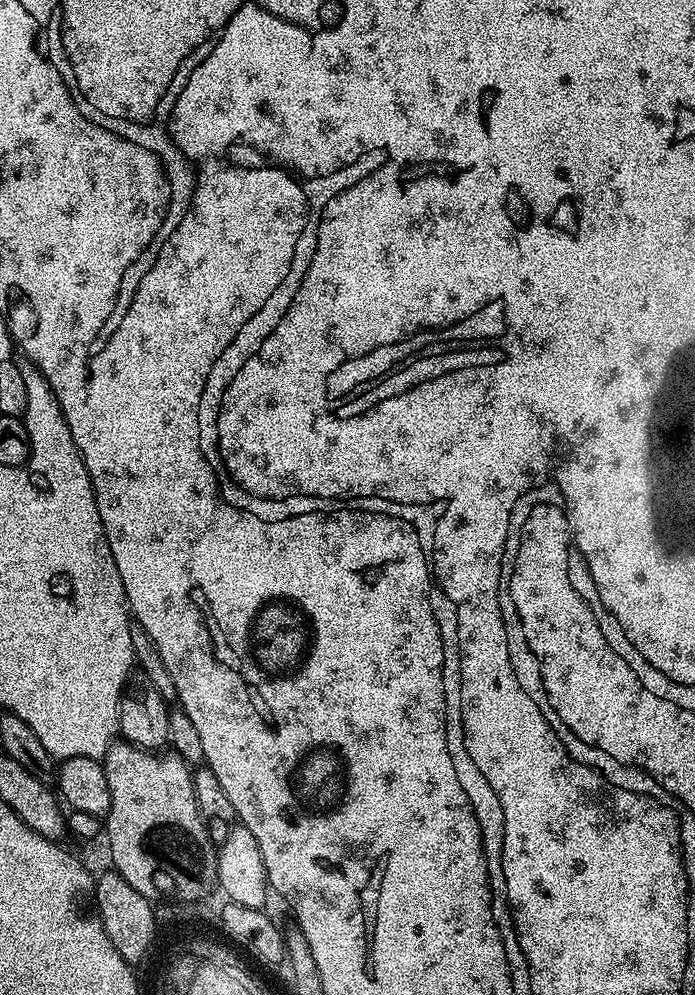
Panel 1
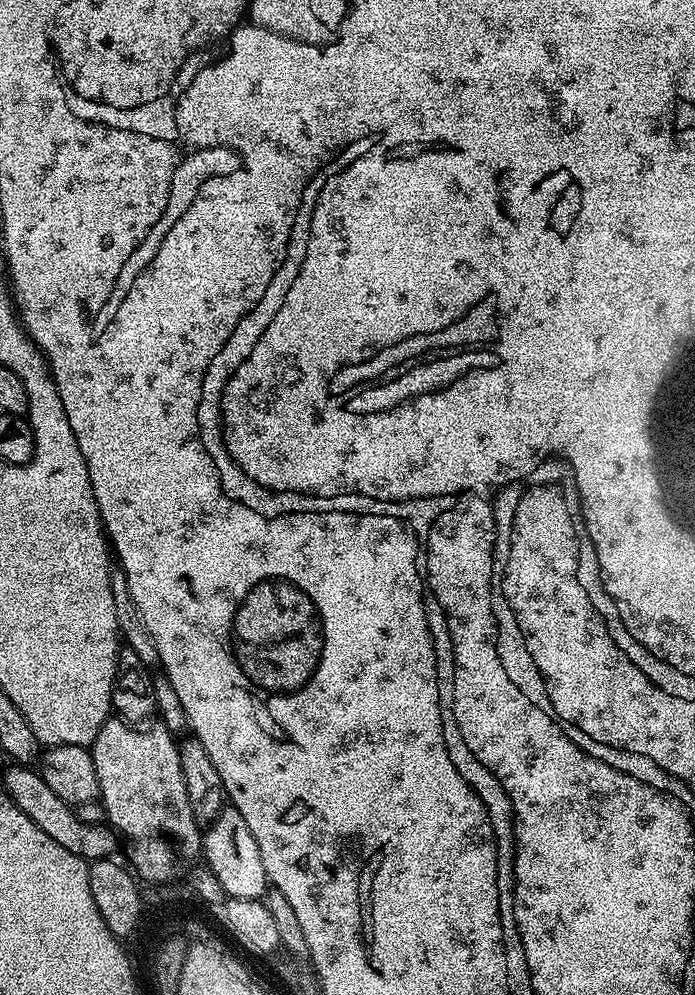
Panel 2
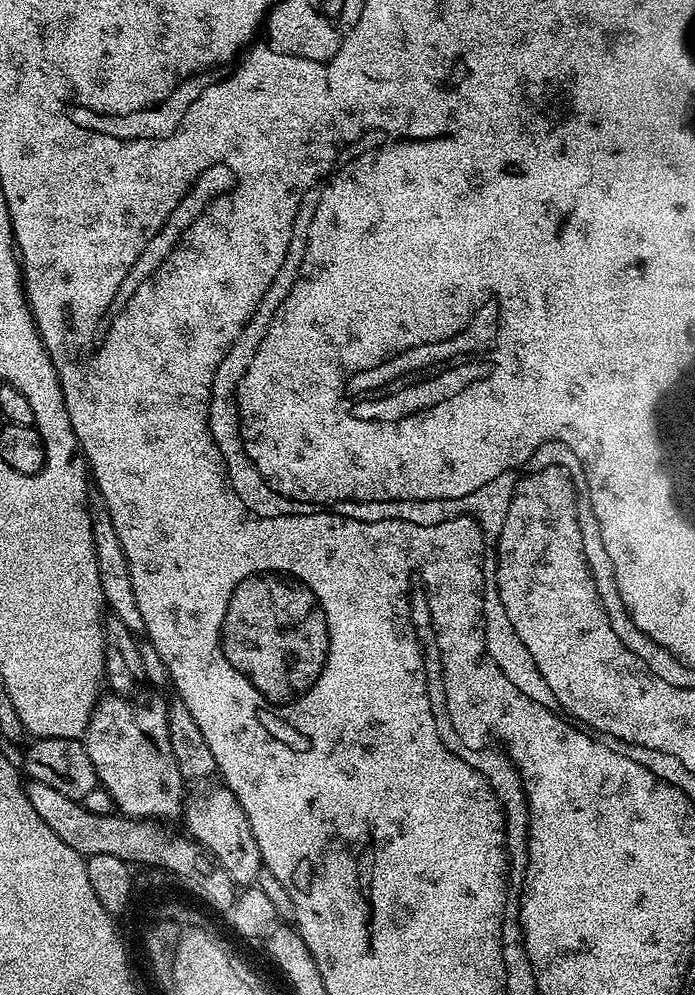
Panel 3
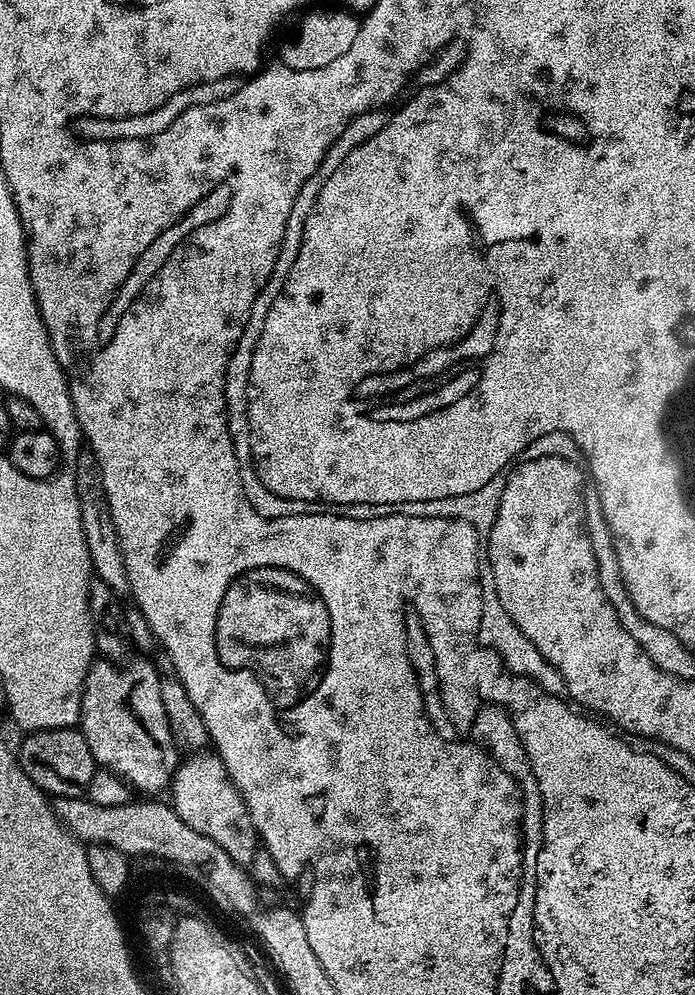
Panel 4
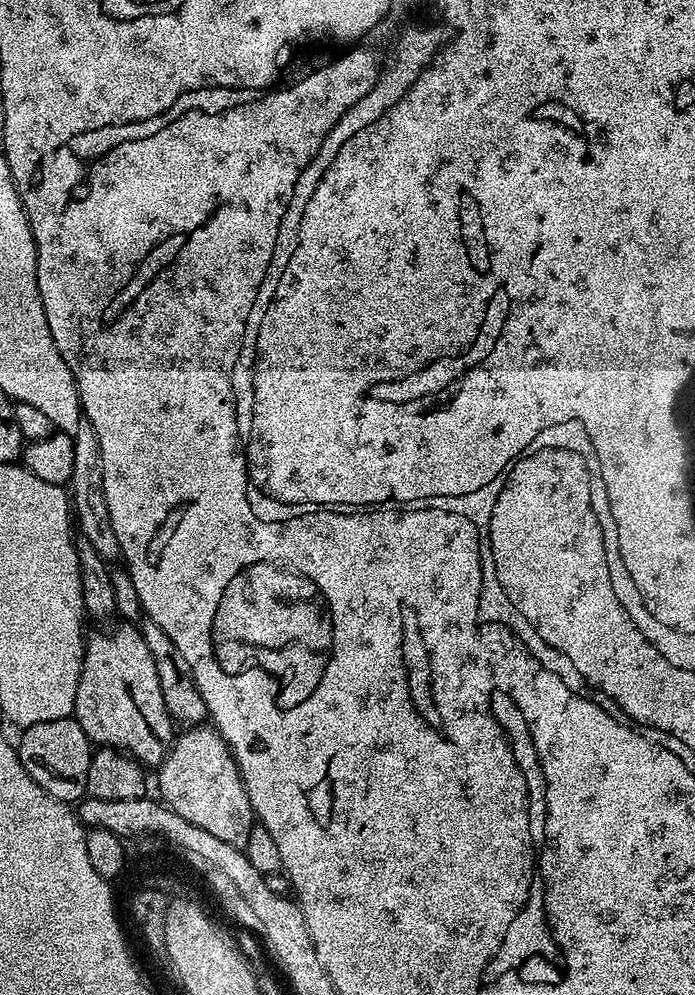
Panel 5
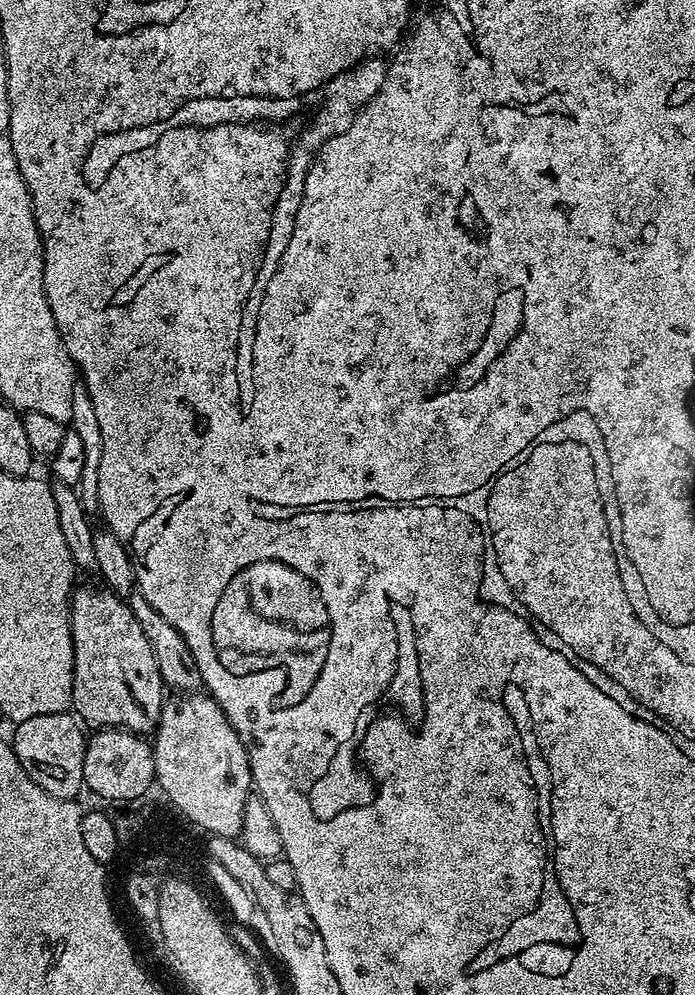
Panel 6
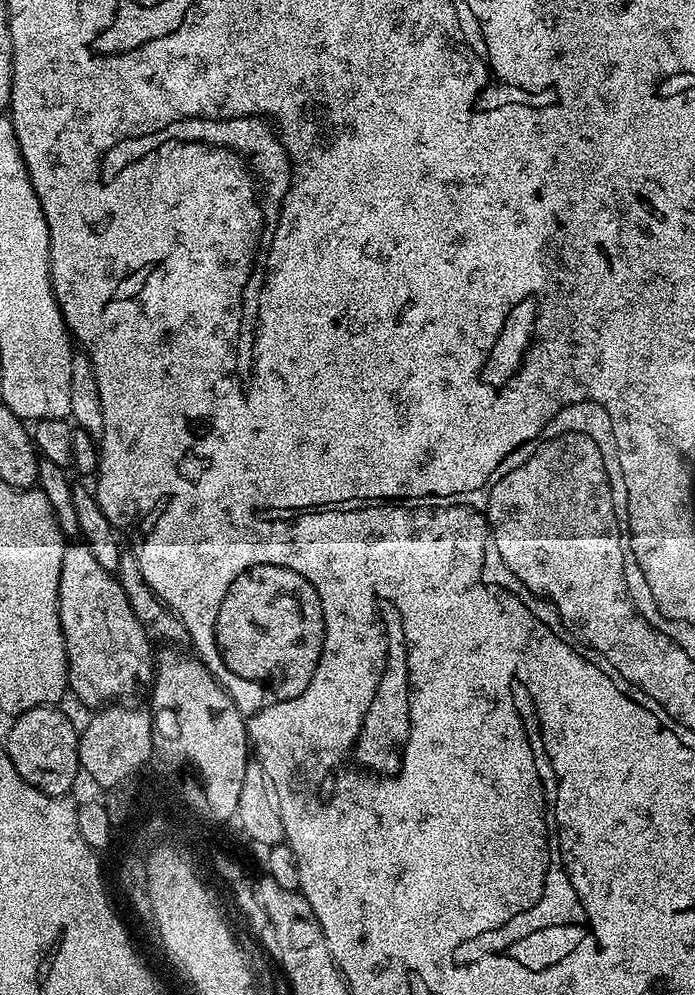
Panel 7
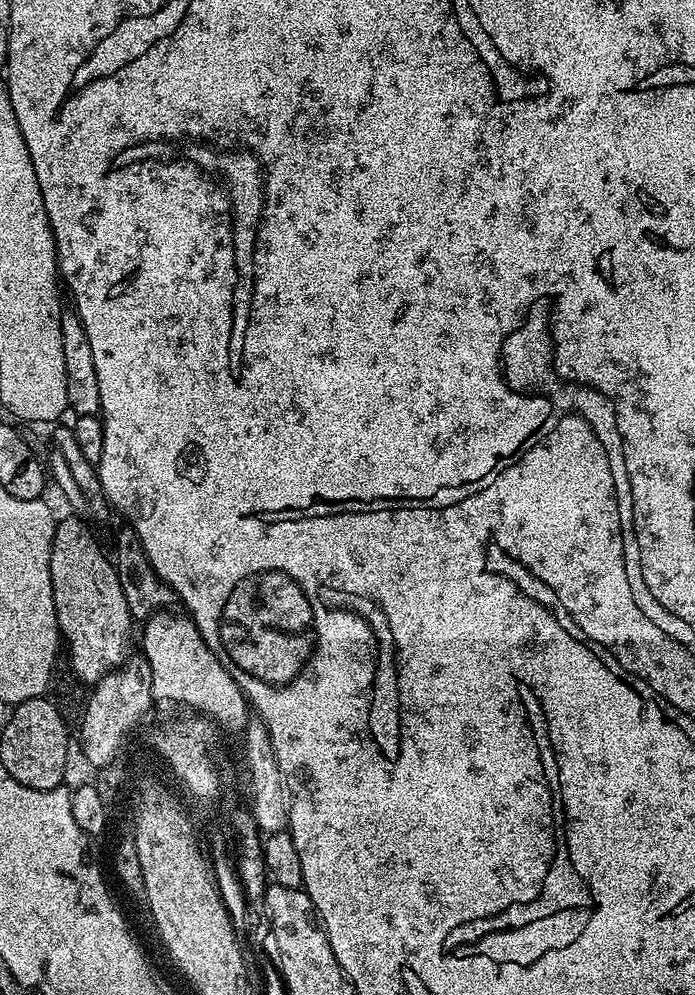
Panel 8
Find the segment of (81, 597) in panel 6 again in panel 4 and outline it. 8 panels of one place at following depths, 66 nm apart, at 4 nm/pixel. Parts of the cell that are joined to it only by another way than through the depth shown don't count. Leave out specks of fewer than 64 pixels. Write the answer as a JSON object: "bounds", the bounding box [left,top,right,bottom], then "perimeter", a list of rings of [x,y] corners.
{"bounds":[78,658,178,798],"perimeter":[[[132,658],[121,664],[93,659],[84,683],[78,727],[101,769],[122,777],[129,788],[148,798],[169,791],[178,767],[178,749],[162,707],[160,674],[151,659]]]}

